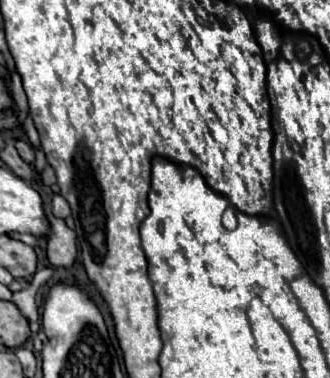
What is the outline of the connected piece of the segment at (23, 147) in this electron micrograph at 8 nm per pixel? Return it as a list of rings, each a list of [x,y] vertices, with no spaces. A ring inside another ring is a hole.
[[[16,139],[16,149],[18,149],[18,153],[20,153],[20,157],[26,161],[26,163],[34,163],[34,149],[32,149],[32,145],[28,143],[28,141],[24,141],[24,139]]]

